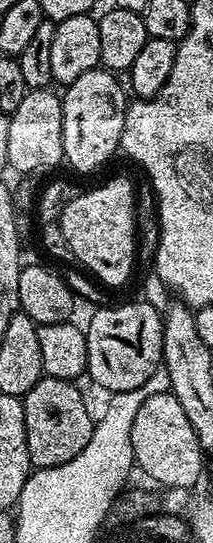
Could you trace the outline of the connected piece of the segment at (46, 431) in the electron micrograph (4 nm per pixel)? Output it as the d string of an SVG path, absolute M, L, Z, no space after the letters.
M44 375L43 379L37 382L37 386L33 386L33 390L21 397L25 414L27 449L35 468L61 466L77 458L77 454L81 454L81 450L89 446L89 438L95 429L95 420L87 409L82 394L79 393L79 386L78 383L69 380Z

